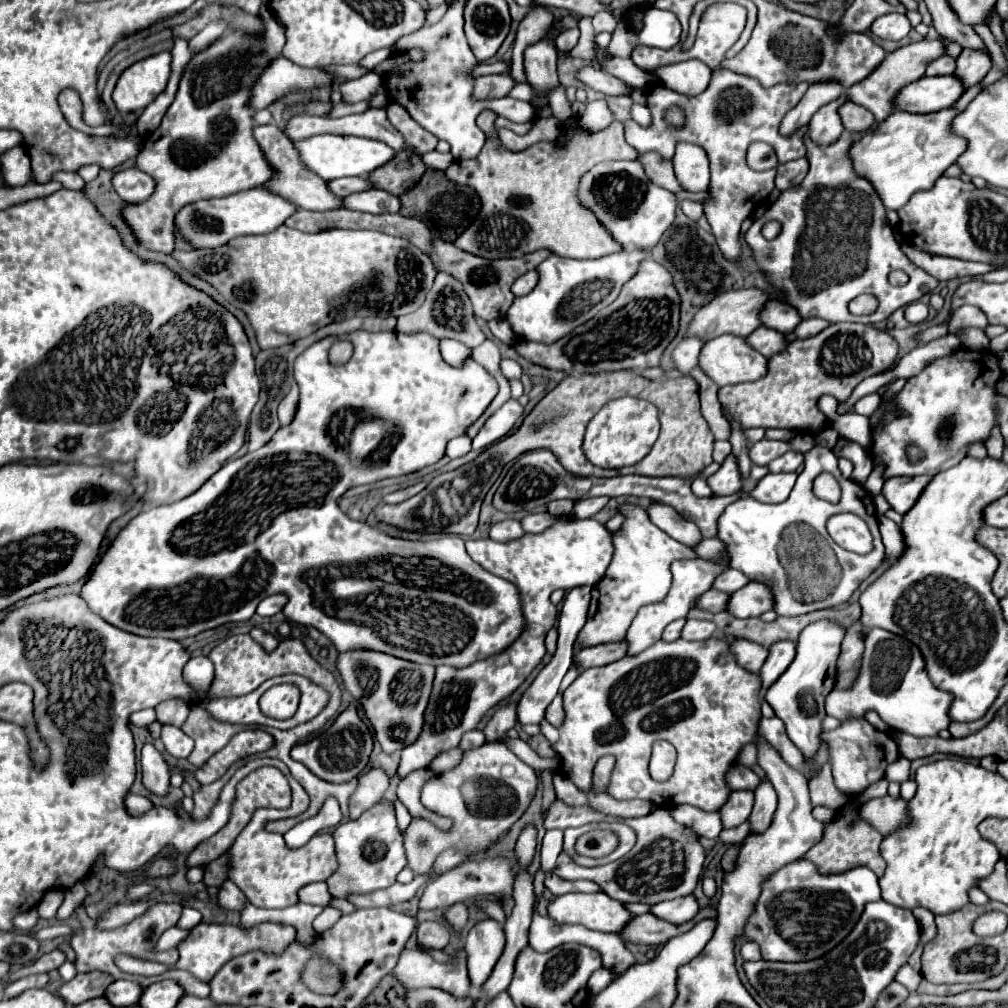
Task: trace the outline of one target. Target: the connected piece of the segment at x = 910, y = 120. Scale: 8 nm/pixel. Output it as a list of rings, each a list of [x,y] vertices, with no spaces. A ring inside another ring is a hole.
[[[956,108],[930,114],[896,110],[884,124],[878,124],[876,130],[870,130],[862,140],[854,142],[850,156],[856,174],[866,176],[872,182],[886,210],[900,210],[914,192],[932,188],[946,168],[952,166],[962,152],[966,152],[968,142],[962,142],[962,136],[952,130],[952,120],[958,114],[960,110]]]

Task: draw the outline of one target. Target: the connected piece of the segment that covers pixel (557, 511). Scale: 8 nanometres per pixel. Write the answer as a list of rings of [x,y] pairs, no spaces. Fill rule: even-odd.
[[[556,500],[556,502],[550,502],[548,504],[548,512],[554,514],[554,516],[570,514],[572,512],[572,500]]]

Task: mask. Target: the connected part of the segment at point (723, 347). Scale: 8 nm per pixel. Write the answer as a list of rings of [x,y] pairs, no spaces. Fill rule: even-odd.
[[[724,334],[710,340],[700,352],[702,370],[718,384],[752,382],[766,376],[766,358],[756,352],[746,338]]]

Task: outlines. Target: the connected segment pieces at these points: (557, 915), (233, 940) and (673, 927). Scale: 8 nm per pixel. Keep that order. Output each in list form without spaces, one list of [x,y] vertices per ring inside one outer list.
[[[604,892],[596,894],[564,894],[550,902],[548,916],[560,924],[582,924],[600,932],[622,932],[634,914],[620,902]]]
[[[198,924],[190,936],[178,946],[180,950],[180,958],[178,958],[178,970],[188,970],[192,972],[196,978],[210,982],[214,978],[214,974],[232,958],[252,952],[252,950],[260,950],[260,952],[268,952],[268,954],[282,954],[296,938],[296,930],[282,926],[282,924],[258,924],[256,928],[238,928],[238,926],[222,926],[222,924]]]
[[[711,905],[700,910],[696,917],[686,924],[672,924],[654,914],[642,914],[642,916],[636,916],[636,920],[632,920],[632,924],[628,924],[628,932],[624,932],[624,940],[636,942],[636,944],[648,944],[648,946],[666,944],[670,938],[688,932],[699,921],[717,916],[717,908]]]

